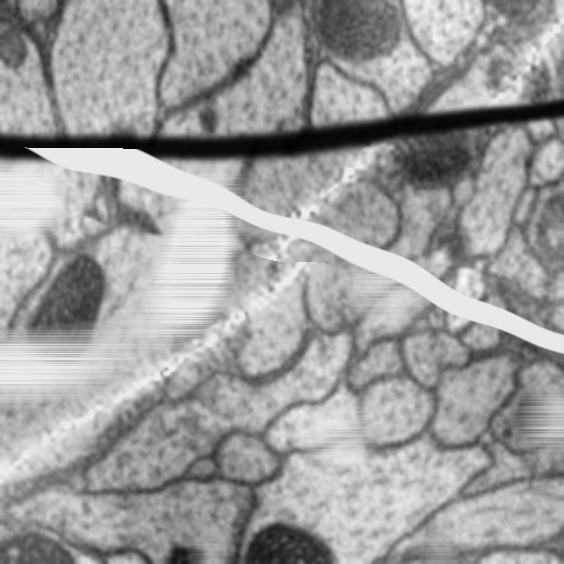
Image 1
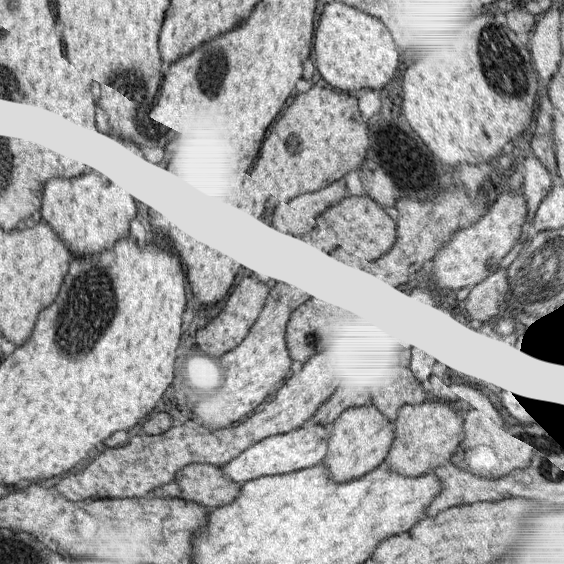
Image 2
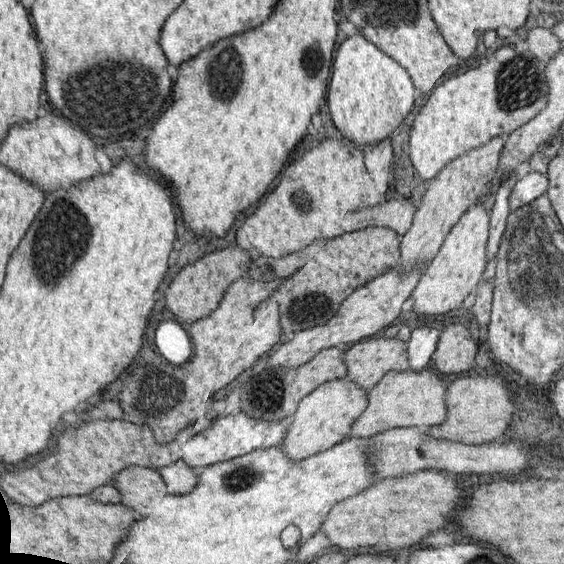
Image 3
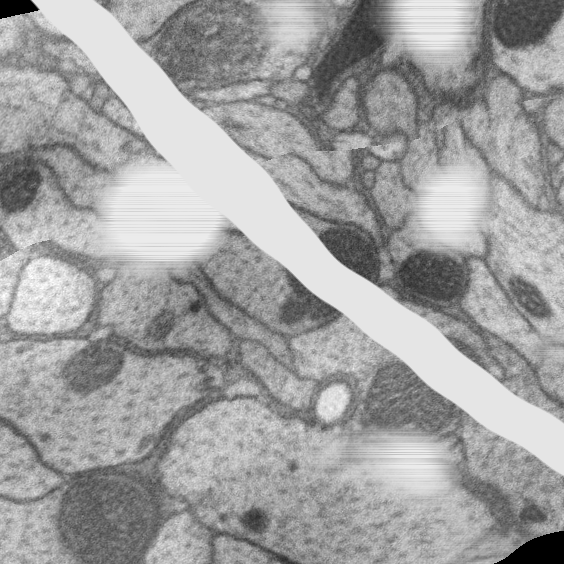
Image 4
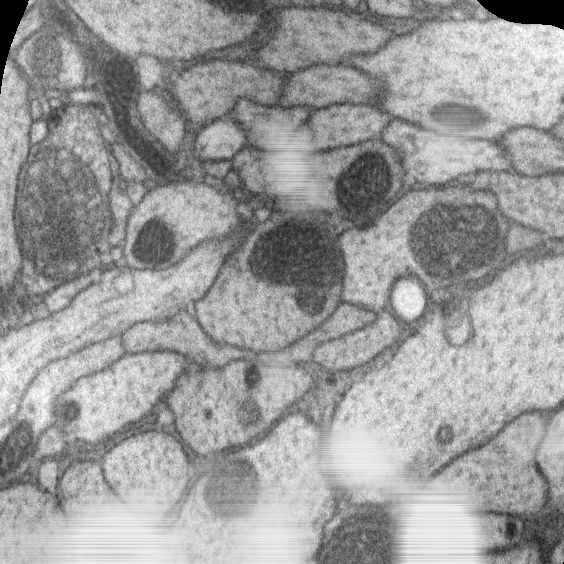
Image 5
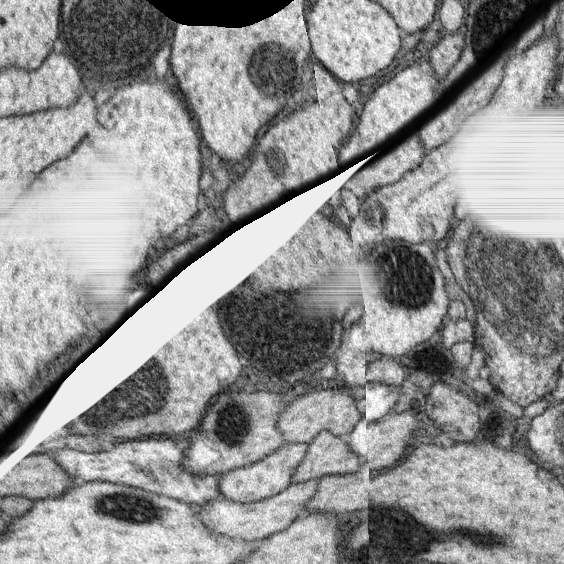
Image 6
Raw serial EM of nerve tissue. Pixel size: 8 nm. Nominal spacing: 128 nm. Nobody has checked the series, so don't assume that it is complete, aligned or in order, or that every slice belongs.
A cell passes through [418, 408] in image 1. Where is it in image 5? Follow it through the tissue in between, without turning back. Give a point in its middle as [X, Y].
[342, 123]

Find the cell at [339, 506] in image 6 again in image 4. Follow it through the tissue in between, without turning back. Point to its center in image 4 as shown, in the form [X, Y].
[390, 102]

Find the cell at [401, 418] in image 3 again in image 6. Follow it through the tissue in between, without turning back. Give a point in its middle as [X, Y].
[329, 454]

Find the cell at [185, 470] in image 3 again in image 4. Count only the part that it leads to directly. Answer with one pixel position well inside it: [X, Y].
[559, 374]

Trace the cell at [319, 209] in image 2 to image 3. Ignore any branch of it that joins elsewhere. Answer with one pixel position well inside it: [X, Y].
[163, 399]

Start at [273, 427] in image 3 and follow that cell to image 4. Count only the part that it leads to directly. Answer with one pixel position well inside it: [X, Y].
[487, 304]

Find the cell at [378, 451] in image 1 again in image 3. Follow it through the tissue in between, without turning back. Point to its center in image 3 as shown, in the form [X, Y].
[229, 535]

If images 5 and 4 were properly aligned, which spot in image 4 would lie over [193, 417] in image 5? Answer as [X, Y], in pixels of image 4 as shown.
[118, 298]

